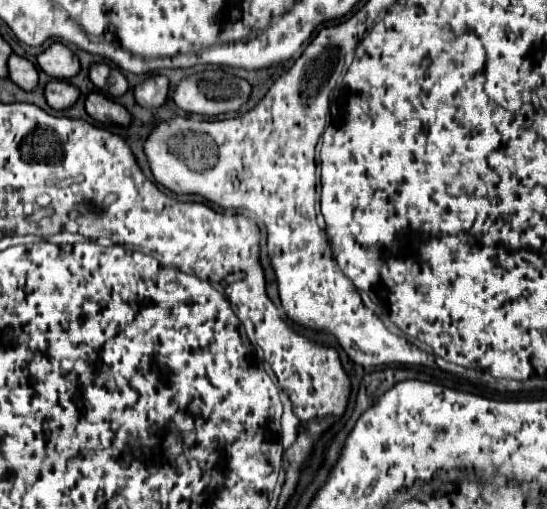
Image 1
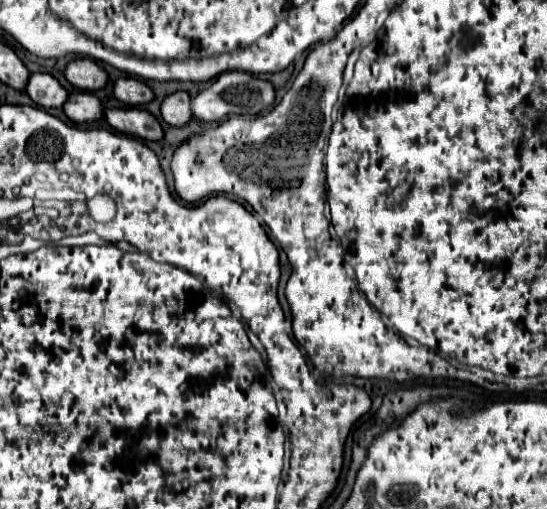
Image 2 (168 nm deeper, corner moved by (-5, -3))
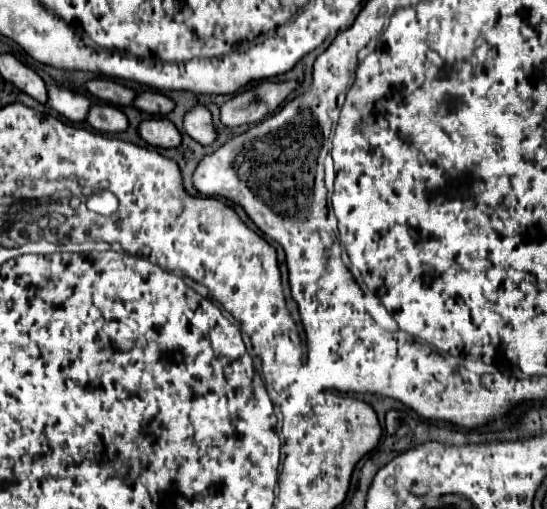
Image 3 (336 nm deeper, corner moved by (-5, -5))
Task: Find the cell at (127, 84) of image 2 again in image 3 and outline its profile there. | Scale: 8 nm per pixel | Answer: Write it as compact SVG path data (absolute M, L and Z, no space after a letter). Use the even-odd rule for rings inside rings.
M148 90L148 92L138 94L134 106L144 110L144 112L148 112L148 114L168 114L168 112L174 110L174 100L170 100L162 92Z

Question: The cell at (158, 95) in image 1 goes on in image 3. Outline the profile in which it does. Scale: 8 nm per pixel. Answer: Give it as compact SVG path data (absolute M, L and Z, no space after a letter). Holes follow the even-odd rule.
M198 106L186 114L184 130L202 146L208 146L216 140L216 128L212 122L212 114L206 106Z

